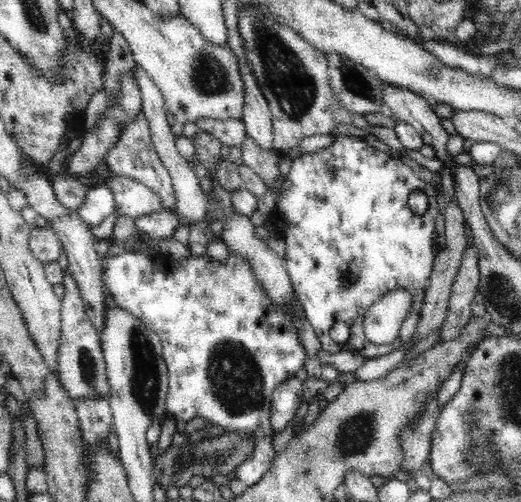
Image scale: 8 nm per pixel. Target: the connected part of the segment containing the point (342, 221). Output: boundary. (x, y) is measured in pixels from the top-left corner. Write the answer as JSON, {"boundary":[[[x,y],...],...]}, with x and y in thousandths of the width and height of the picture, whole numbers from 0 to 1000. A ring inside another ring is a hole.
{"boundary":[[[653,271],[635,293],[624,293],[608,305],[580,307],[560,319],[559,337],[539,365],[528,428],[520,430],[520,440],[530,452],[532,472],[547,478],[549,534],[560,570],[583,610],[585,629],[605,651],[618,695],[635,705],[666,697],[693,705],[701,715],[716,715],[770,693],[791,675],[837,514],[831,480],[843,408],[835,380],[827,363],[808,361],[802,345],[781,325],[724,301],[691,273]],[[800,378],[812,380],[821,392],[821,416],[812,428],[797,426],[781,404],[785,388]],[[756,576],[785,580],[793,590],[793,608],[774,635],[762,671],[739,687],[718,685],[699,661],[702,620],[733,588]],[[647,639],[670,647],[672,669],[660,687],[647,685],[631,671],[631,659]]]}

